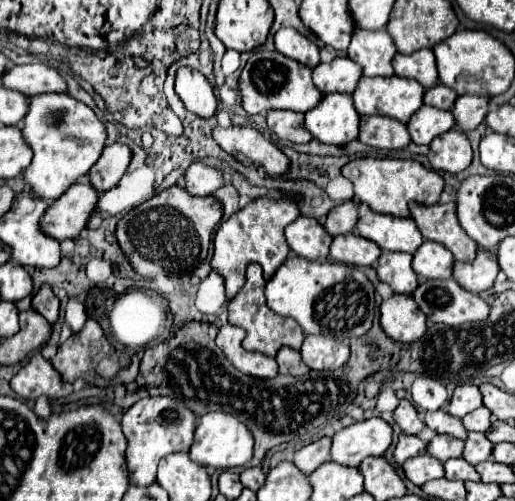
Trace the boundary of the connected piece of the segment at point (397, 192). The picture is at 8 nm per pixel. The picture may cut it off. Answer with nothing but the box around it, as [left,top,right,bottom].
[342,157,444,217]

